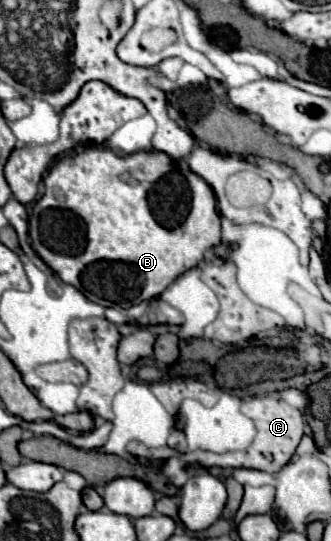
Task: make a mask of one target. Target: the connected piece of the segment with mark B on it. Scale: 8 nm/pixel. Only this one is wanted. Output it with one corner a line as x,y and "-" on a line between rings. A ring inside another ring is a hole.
100,145
100,147
86,147
82,153
74,153
72,161
56,161
48,175
44,177
44,195
40,197
40,201
34,201
32,205
32,215
30,215
30,243
32,243
32,249
40,255
40,259
68,285
76,287
82,295
86,295
92,303
98,303
98,305
104,305
104,307
110,307
106,303
116,303
124,309
132,307
132,305
138,305
142,301
148,301
152,297
158,297
174,279
178,279
178,275
186,273
188,269
196,267
202,257
204,257
204,251
206,249
214,249
214,247
220,247
222,245
222,239
220,239
220,215
216,211
216,197
214,197
214,191
210,189
210,185
200,179
198,175
192,173
192,183
190,179
186,179
182,175
182,171
178,171
178,163
174,163
166,153
160,153
160,151
152,151
152,153
134,153
134,155
128,155
128,157
118,157
114,155
106,145
-
124,173
130,173
132,177
136,177
136,185
130,185
130,183
122,183
120,177
-
54,189
60,189
62,195
64,195
64,201
56,199
54,195
-
48,209
58,209
62,213
62,217
48,217

